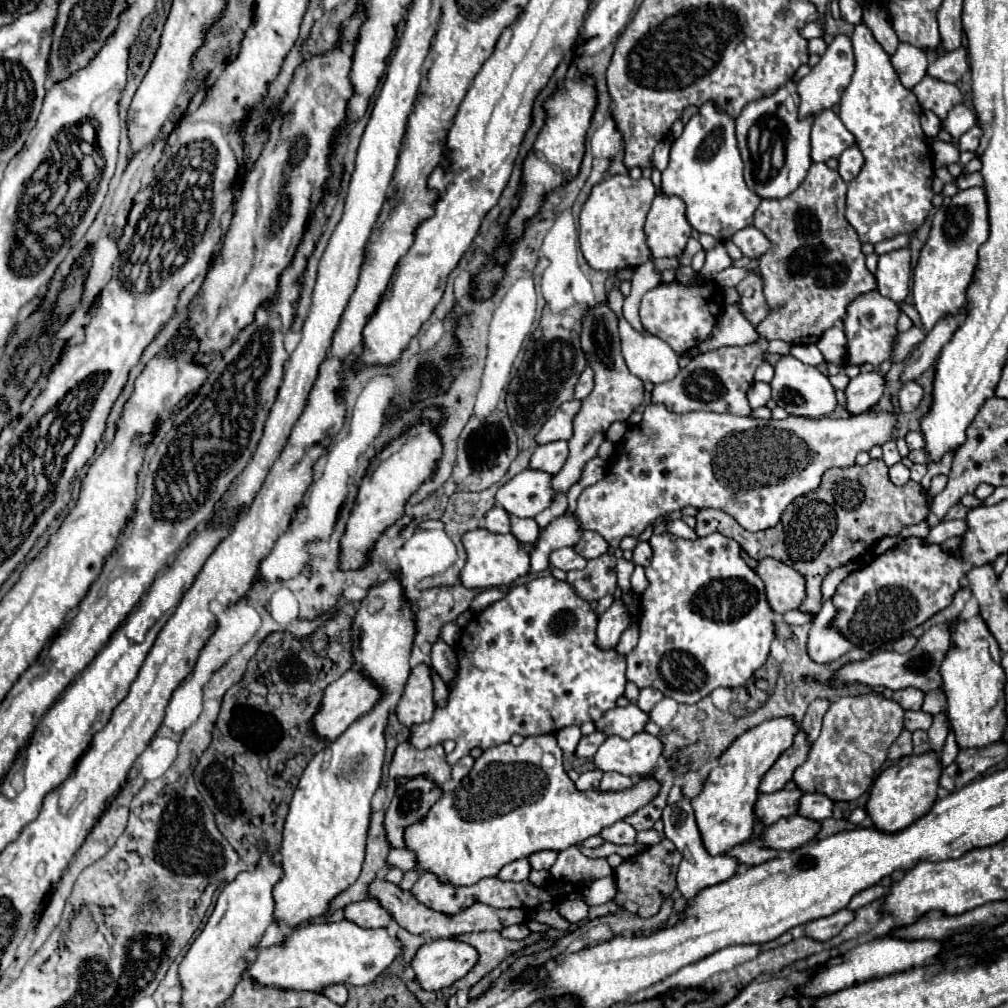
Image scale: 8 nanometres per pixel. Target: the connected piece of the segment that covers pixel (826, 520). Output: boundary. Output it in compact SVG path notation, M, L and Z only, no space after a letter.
M870 460L866 466L854 464L826 470L822 484L806 496L796 498L774 528L752 534L742 530L742 526L728 514L722 514L722 510L706 508L696 514L696 532L698 536L720 532L734 538L752 558L762 560L770 556L804 574L806 598L800 610L816 614L822 606L820 584L832 568L864 556L880 538L896 536L904 526L926 520L928 512L928 492L920 482L910 480L906 486L894 486L888 478L888 466L882 460Z

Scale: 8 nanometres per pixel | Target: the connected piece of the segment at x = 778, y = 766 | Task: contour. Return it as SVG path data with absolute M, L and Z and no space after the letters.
M802 730L794 736L794 744L774 762L774 766L766 772L766 776L760 782L760 792L770 794L776 790L782 790L784 784L792 778L794 770L806 762L810 752L810 742L806 742L806 734L802 734Z

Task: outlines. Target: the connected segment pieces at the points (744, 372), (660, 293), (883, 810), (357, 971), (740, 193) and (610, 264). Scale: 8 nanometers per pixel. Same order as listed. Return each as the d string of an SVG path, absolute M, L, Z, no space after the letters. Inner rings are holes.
M758 336L756 342L746 346L722 346L712 352L698 354L690 360L686 368L680 370L670 382L662 382L652 390L652 402L664 404L672 412L692 412L692 410L712 410L730 412L738 416L750 414L750 404L746 398L748 388L754 384L754 372L766 362L768 340Z
M700 278L694 284L682 284L674 280L670 284L658 284L642 296L640 320L650 334L662 338L674 352L684 354L710 336L722 304L722 290L714 282Z
M936 752L910 754L906 758L900 758L890 768L882 770L872 784L870 800L866 804L866 812L874 820L874 826L884 832L898 832L910 826L914 820L922 818L922 814L930 810L930 806L938 796L936 792L938 792L940 772L942 766L940 766L940 756Z
M350 920L320 922L296 928L282 944L268 950L258 948L258 956L250 964L246 976L280 990L322 992L322 988L330 984L364 986L382 974L400 954L400 940L390 936L386 928L362 928Z
M706 102L694 114L678 140L672 142L668 168L662 172L662 192L680 196L686 204L686 218L700 234L710 234L716 240L730 240L738 230L754 220L754 210L762 198L744 182L744 166L734 138L736 120L718 108L716 102Z
M628 174L608 176L592 188L592 194L580 212L580 250L592 268L614 272L636 268L648 260L650 248L646 246L642 226L654 196L656 188L650 178L634 180Z

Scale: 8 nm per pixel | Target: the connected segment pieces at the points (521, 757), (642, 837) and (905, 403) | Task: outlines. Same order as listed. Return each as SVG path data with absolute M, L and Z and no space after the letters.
M552 734L530 736L520 746L512 746L508 742L484 750L484 754L476 758L470 774L460 782L460 788L456 792L446 792L430 808L424 820L406 828L404 842L406 848L416 852L418 866L434 872L440 880L452 882L456 886L470 886L482 878L496 876L502 866L518 858L526 858L540 850L562 852L594 834L600 834L606 826L624 820L626 816L652 802L660 788L662 784L654 776L648 776L630 786L630 790L618 790L610 794L602 794L602 790L582 792L564 772L562 750L556 744L556 738Z
M646 830L646 832L640 832L638 834L638 842L644 844L644 846L652 846L652 844L658 844L662 842L666 836L662 832L656 832L656 830Z
M904 382L900 392L898 392L898 400L900 400L900 410L902 412L914 412L920 402L922 402L924 390L918 382Z

